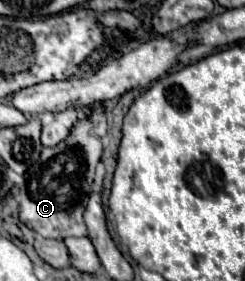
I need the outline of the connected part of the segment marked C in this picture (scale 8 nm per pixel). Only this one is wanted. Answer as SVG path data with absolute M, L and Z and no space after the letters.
M101 109L93 111L89 119L81 121L73 127L67 141L59 143L57 147L43 149L41 157L35 165L31 165L25 173L25 185L19 193L21 203L21 221L37 231L39 235L47 239L59 239L65 237L85 237L87 227L83 221L83 211L89 201L89 193L93 189L95 169L103 153L101 137L107 133L105 113Z

